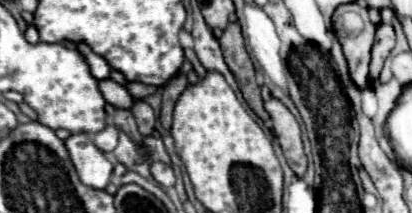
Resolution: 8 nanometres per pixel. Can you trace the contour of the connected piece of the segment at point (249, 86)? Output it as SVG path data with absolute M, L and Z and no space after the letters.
M229 23L229 27L223 31L219 43L221 43L221 49L223 49L225 63L229 65L231 73L235 75L235 79L239 83L239 89L241 89L247 105L253 109L253 113L259 119L267 121L269 115L263 109L261 91L259 91L259 87L255 83L255 69L253 69L253 63L251 63L251 59L247 55L239 23Z

